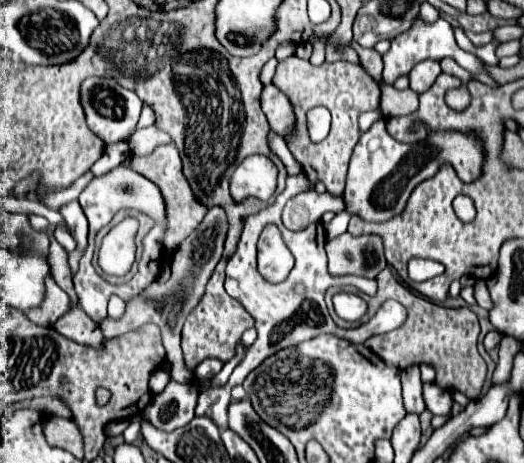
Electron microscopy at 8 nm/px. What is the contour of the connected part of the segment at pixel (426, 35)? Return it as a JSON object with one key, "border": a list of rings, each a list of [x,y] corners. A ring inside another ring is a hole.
{"border":[[[417,17],[417,19],[413,21],[413,25],[411,25],[405,33],[397,35],[395,39],[391,39],[391,47],[389,47],[389,51],[383,55],[383,63],[385,63],[385,69],[383,69],[383,81],[391,85],[391,83],[395,83],[397,77],[409,73],[413,65],[417,65],[417,63],[421,63],[421,61],[425,61],[425,59],[441,61],[441,59],[445,59],[445,57],[453,59],[453,61],[459,63],[463,69],[467,69],[469,73],[473,73],[475,79],[479,79],[479,81],[483,81],[483,83],[487,83],[487,85],[497,85],[497,83],[487,75],[483,63],[481,63],[475,55],[465,53],[463,49],[457,47],[455,37],[453,37],[453,25],[451,25],[445,17],[439,17],[439,19],[433,21],[433,23],[425,23],[421,17]]]}

